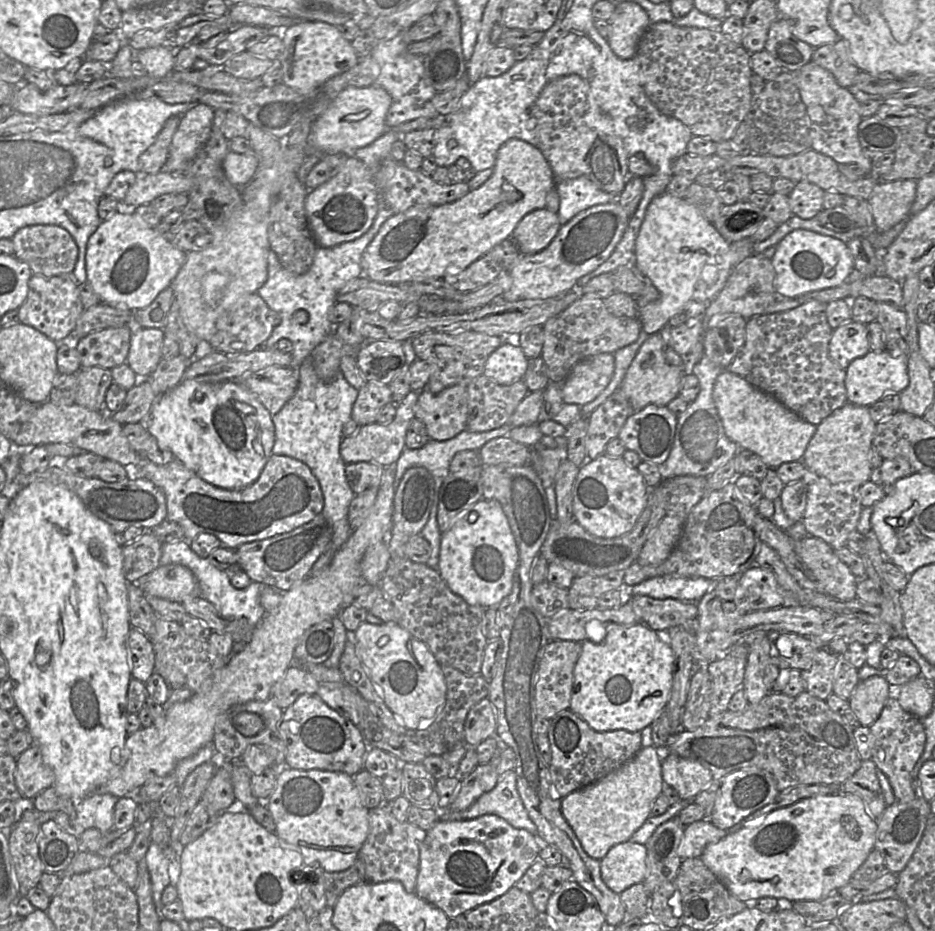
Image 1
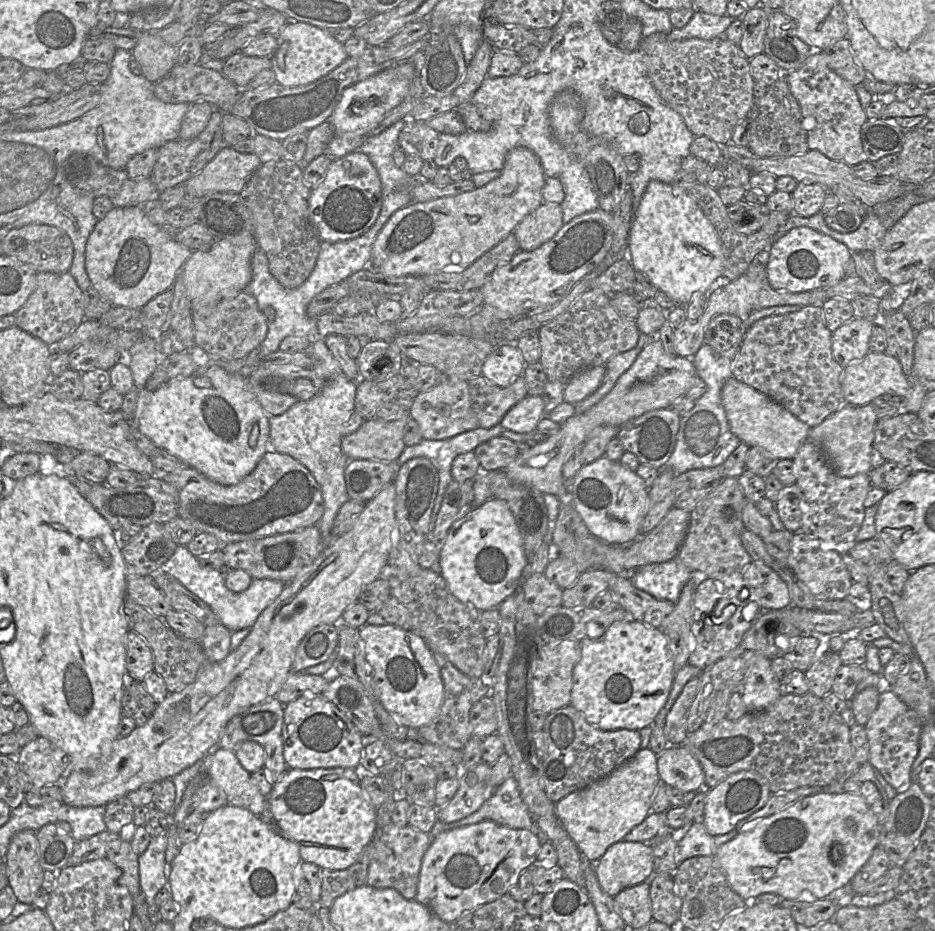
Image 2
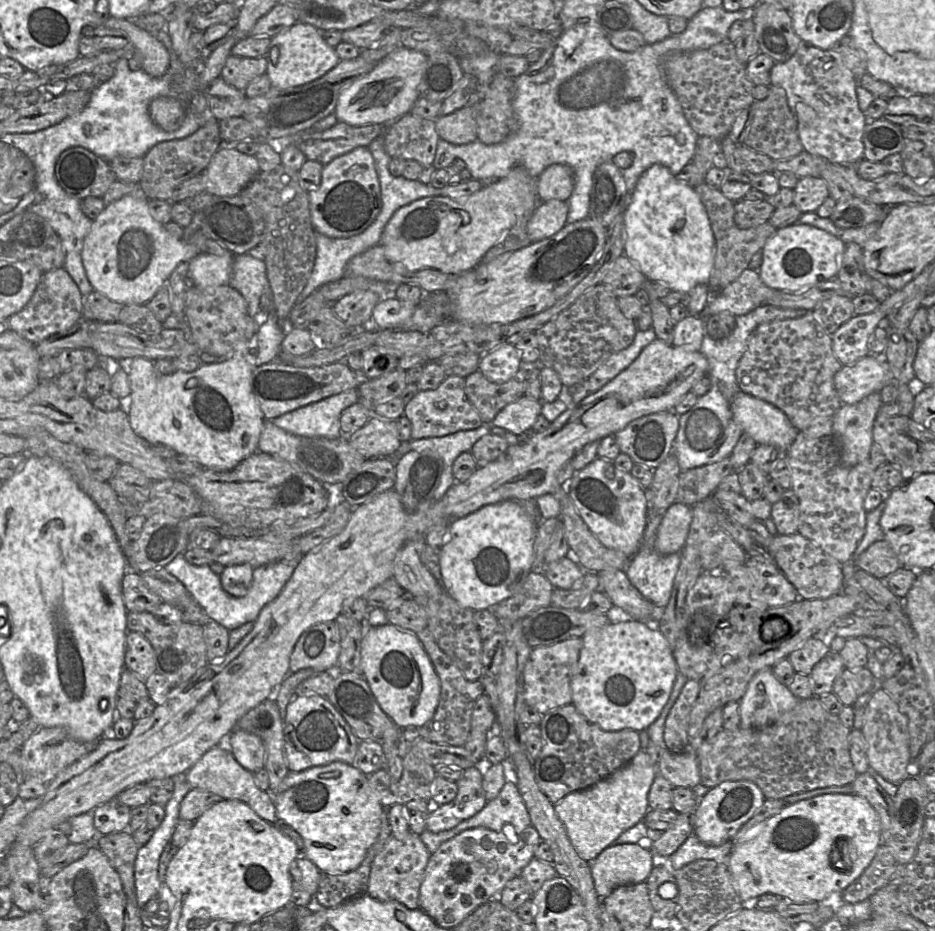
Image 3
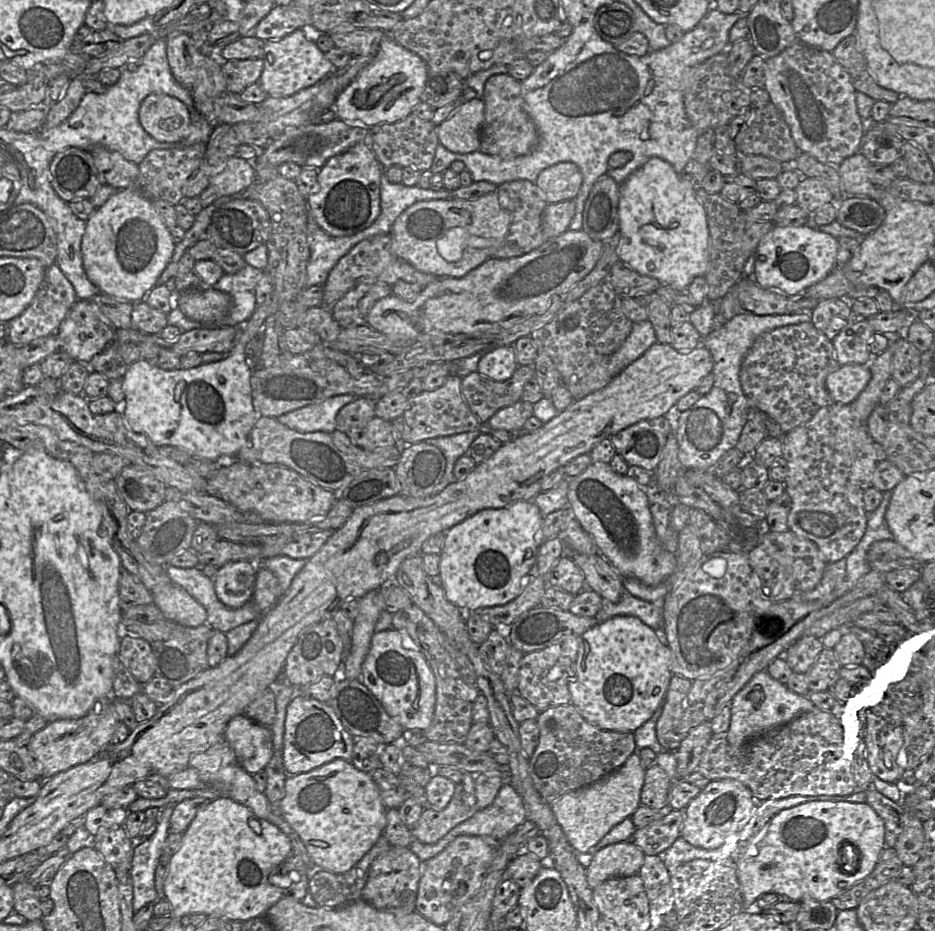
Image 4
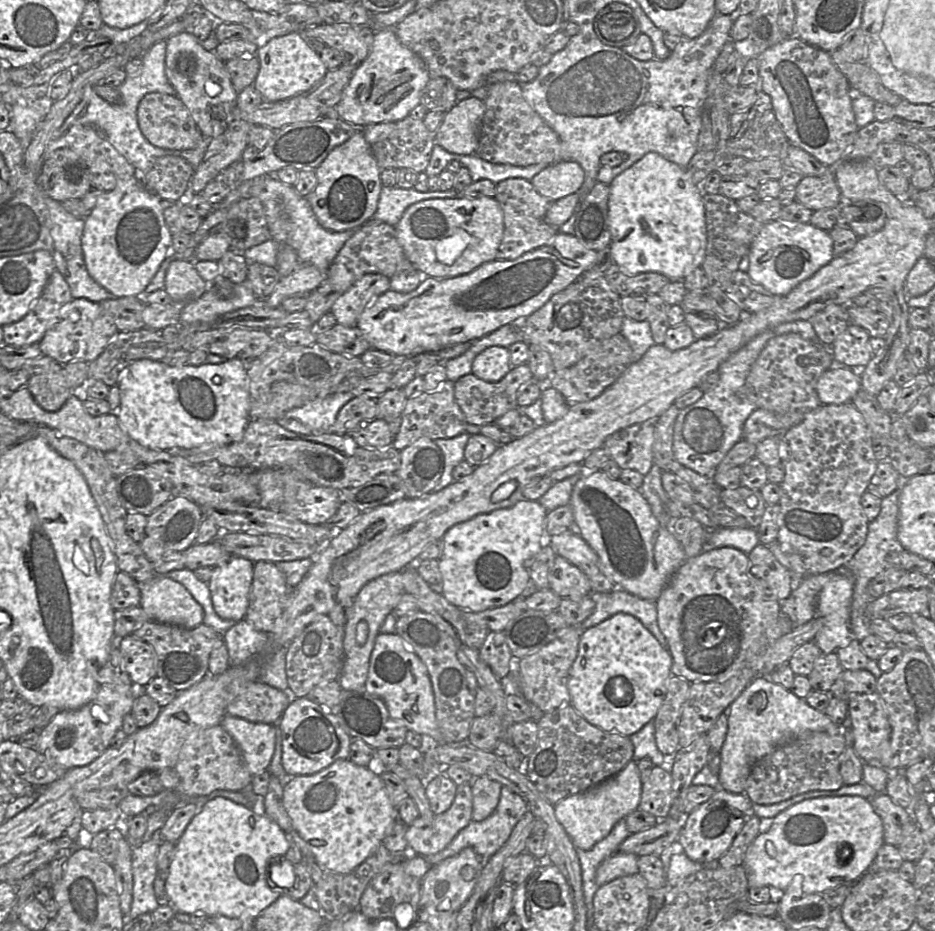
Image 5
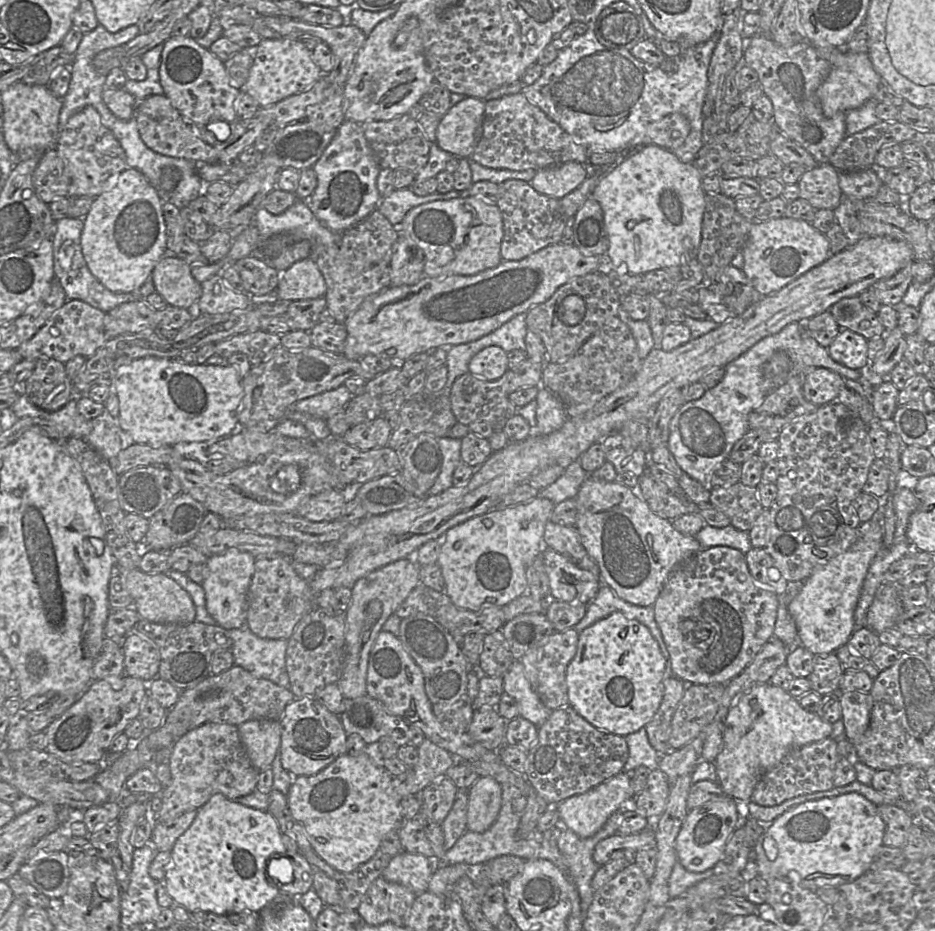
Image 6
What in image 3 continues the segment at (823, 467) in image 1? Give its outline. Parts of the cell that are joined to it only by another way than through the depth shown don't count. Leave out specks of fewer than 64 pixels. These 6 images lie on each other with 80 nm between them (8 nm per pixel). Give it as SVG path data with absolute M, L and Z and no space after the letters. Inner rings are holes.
M880 391L856 404L842 404L832 416L833 431L845 466L855 466L869 459L873 425L882 404Z

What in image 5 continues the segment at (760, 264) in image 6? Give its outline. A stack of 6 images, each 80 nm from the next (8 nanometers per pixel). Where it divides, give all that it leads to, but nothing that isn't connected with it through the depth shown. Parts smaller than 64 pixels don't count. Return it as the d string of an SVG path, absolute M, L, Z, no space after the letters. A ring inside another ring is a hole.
M775 220L764 223L751 245L748 256L747 274L751 280L773 295L785 296L799 283L831 262L834 258L833 240L827 231L810 223Z

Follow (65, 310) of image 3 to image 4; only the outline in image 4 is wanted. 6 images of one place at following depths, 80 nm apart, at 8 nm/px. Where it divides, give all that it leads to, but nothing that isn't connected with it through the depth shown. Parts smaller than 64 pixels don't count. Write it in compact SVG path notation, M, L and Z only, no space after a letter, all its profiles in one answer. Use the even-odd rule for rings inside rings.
M52 264L47 268L31 303L19 316L5 323L5 340L15 346L25 346L38 338L55 333L77 300L70 281L57 264Z

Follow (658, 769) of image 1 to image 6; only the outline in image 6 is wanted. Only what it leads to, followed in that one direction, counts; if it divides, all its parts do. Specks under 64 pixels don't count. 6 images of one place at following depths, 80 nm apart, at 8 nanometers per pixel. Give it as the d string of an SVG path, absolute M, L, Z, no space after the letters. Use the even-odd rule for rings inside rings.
M619 772L589 791L571 796L556 805L560 821L581 838L595 835L616 811L634 811L635 802L630 786L630 776Z

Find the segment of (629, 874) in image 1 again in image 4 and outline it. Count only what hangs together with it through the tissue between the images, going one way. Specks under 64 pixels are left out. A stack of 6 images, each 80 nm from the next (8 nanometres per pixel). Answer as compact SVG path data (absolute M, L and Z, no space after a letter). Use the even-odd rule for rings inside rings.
M632 841L609 845L594 854L586 869L588 883L595 889L611 879L639 876L645 858Z

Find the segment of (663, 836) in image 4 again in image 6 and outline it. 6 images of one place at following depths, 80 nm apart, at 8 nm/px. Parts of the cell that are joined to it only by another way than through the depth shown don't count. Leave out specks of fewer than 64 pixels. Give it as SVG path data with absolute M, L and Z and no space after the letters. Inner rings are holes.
M653 829L644 830L631 835L614 835L598 842L593 851L593 860L603 866L611 860L624 857L625 853L636 853L643 848L656 848Z

